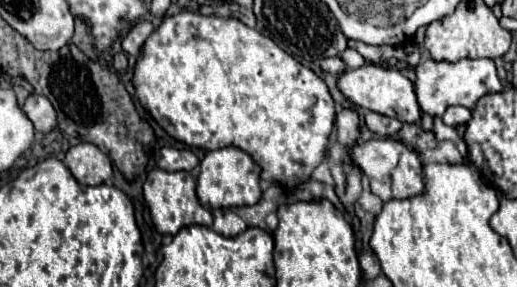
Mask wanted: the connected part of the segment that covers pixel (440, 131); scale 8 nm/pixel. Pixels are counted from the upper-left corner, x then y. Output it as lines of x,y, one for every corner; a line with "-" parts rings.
435,117
435,137
439,139
439,141
443,141
443,139
449,139
449,141
453,141
455,145
457,145
457,149
459,149
459,153
463,155
463,163
465,165
471,165
471,161
467,159
467,143
463,143
463,137
453,129
453,127
449,127
449,125
445,125
443,121
441,121
441,117

